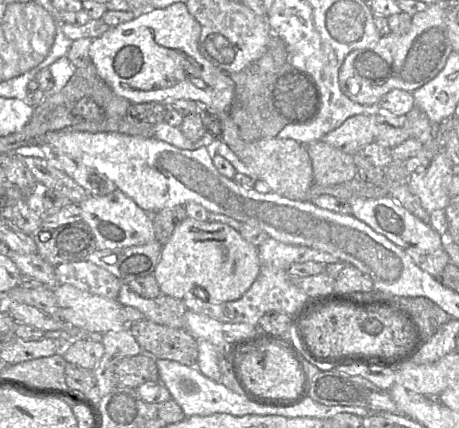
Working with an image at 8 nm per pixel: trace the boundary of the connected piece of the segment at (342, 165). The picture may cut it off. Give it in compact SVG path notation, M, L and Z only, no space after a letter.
M324 141L313 142L306 146L312 163L315 184L337 185L357 176L357 167L352 154L334 148Z

